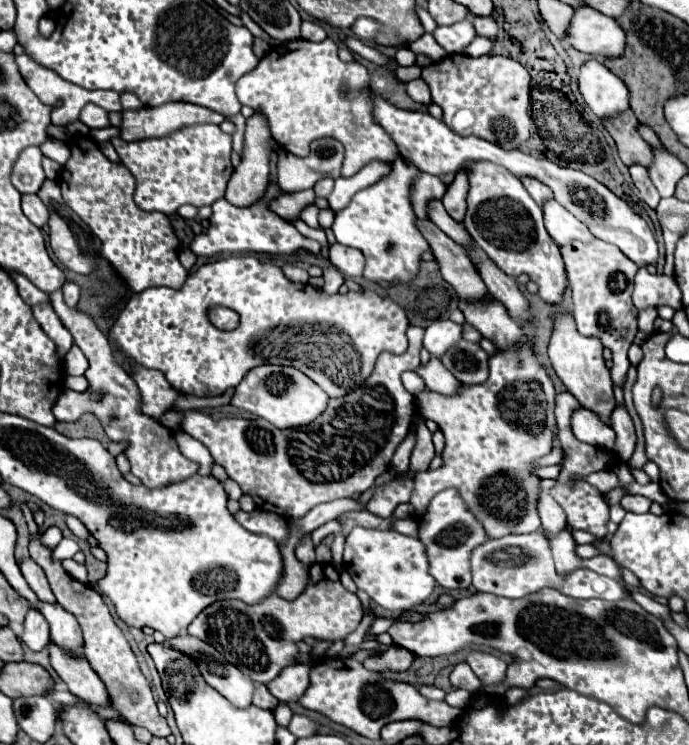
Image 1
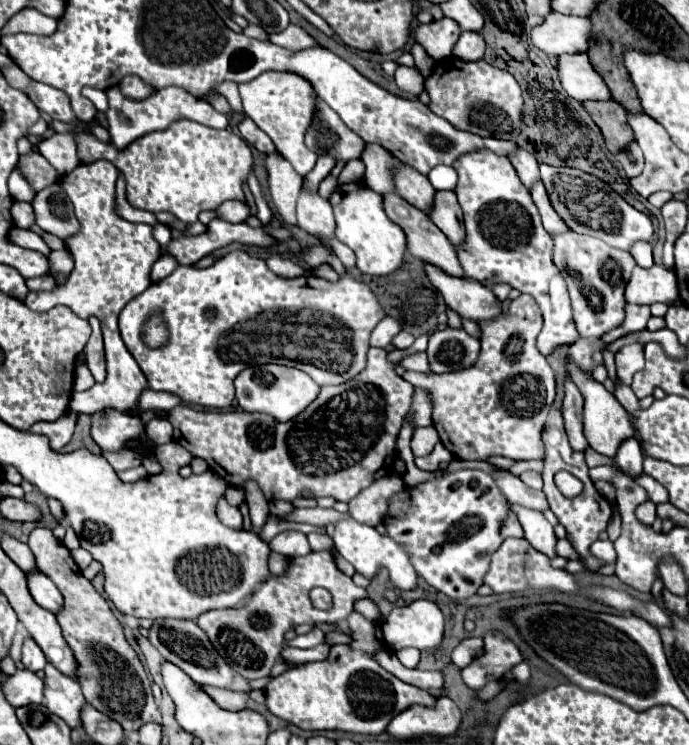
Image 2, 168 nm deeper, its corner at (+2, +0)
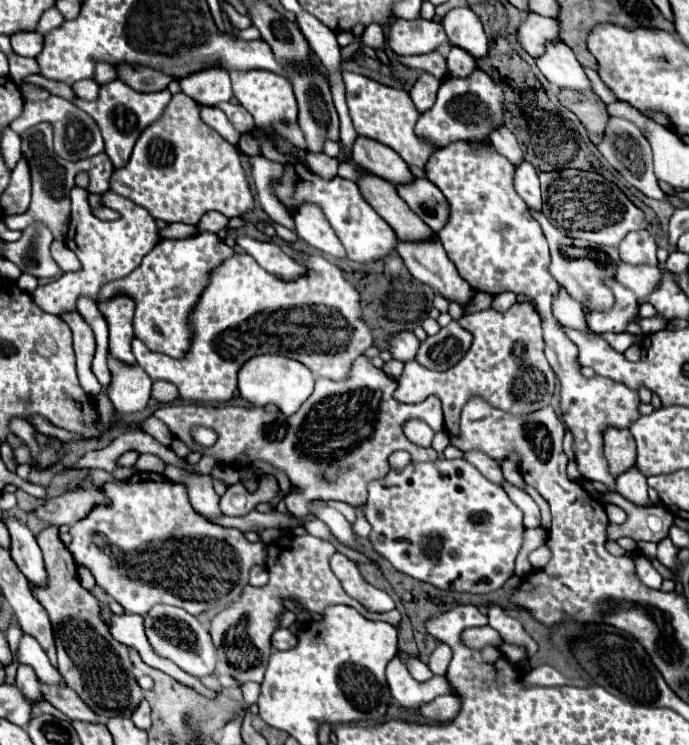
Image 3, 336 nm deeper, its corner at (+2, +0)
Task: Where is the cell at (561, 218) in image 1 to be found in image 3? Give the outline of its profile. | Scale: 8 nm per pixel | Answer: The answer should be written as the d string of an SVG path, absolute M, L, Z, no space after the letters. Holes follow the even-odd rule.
M523 162L515 168L515 190L525 200L525 204L533 210L541 210L541 188L539 188L539 176L537 170Z

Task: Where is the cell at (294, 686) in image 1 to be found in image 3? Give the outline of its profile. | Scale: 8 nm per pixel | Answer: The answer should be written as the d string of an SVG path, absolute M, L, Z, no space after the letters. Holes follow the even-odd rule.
M121 614L121 616L113 616L111 624L111 634L117 638L117 642L125 644L125 646L131 646L135 650L139 650L143 662L147 662L149 666L153 668L159 668L161 672L173 676L177 682L189 686L189 688L195 688L195 692L199 692L201 696L207 696L209 700L215 700L219 694L215 690L209 690L201 680L185 674L179 666L175 666L173 662L165 660L165 658L159 658L149 642L147 642L147 636L145 636L145 630L143 630L143 618L137 616L137 614Z

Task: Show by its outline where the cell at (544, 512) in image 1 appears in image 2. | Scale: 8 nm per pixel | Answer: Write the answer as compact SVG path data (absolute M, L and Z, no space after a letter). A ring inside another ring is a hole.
M495 470L493 472L493 480L495 484L499 486L499 490L507 496L507 500L511 504L523 504L527 508L533 508L533 510L545 510L549 508L547 506L547 500L543 498L543 492L541 490L533 490L529 486L525 486L517 476L513 476L511 472L507 470Z

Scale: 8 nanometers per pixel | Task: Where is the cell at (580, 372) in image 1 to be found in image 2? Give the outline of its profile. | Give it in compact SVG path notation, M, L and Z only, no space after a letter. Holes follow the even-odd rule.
M567 362L567 370L569 370L571 378L575 380L575 384L579 386L581 394L585 396L583 434L585 434L589 446L591 446L595 452L599 452L599 454L603 454L603 456L607 456L607 458L615 458L615 454L617 454L621 442L625 442L627 438L633 438L633 434L635 434L635 430L633 430L633 426L631 426L631 422L629 422L629 414L623 410L623 406L619 406L617 398L615 398L611 392L605 390L603 384L595 382L589 374L583 374L573 362Z

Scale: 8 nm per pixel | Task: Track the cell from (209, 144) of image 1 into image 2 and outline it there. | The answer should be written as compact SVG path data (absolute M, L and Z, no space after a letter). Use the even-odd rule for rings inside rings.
M179 118L165 130L137 138L121 152L111 144L97 142L89 134L81 134L77 152L81 164L103 158L113 162L125 176L127 202L133 208L153 214L169 212L185 224L197 222L199 212L215 210L227 200L247 202L243 184L249 178L253 156L247 142L233 130L211 130L189 118Z

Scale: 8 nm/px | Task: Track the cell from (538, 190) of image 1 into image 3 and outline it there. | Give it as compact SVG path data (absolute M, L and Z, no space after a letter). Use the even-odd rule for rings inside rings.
M505 126L499 128L499 130L495 130L495 132L491 134L491 144L493 144L495 150L497 150L501 156L505 156L513 166L519 166L519 162L525 160L525 158L523 158L523 152L521 152L521 148L519 148L517 138L515 138Z

